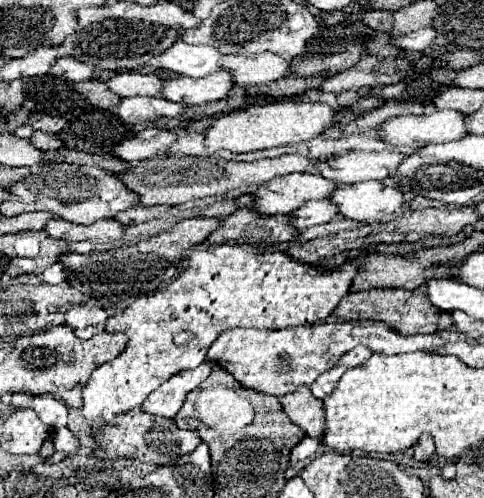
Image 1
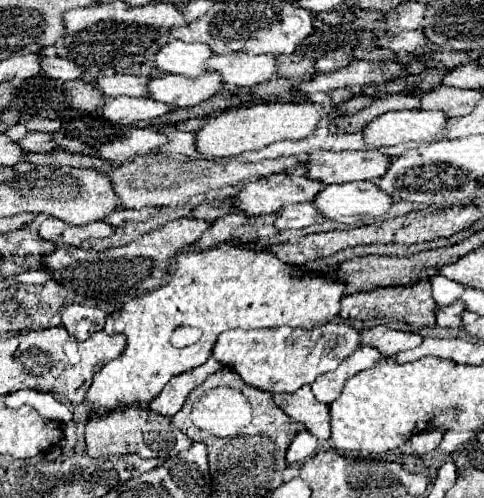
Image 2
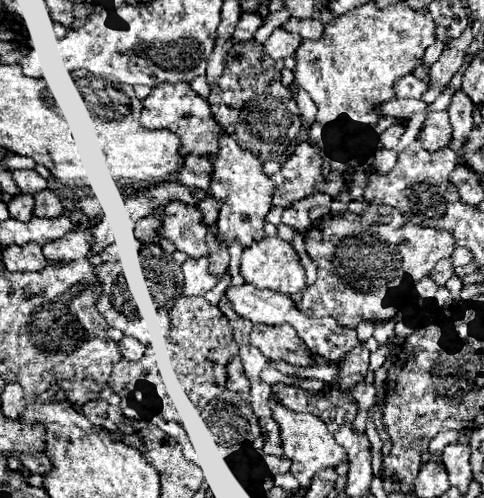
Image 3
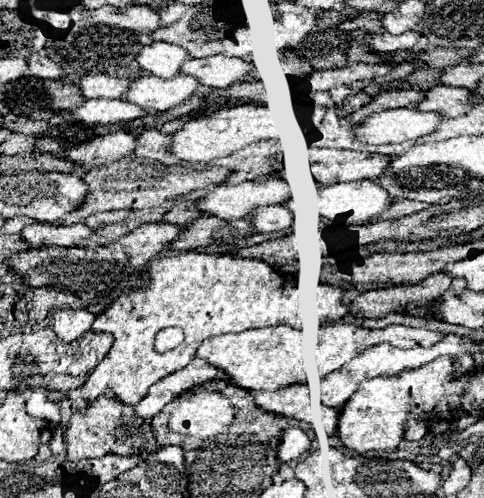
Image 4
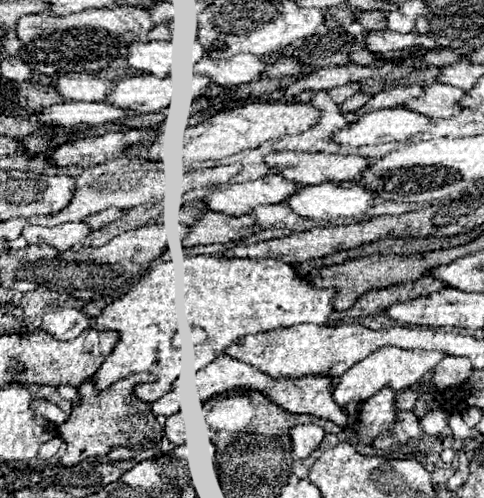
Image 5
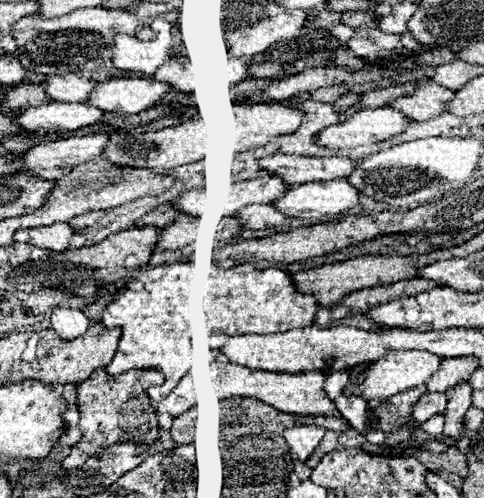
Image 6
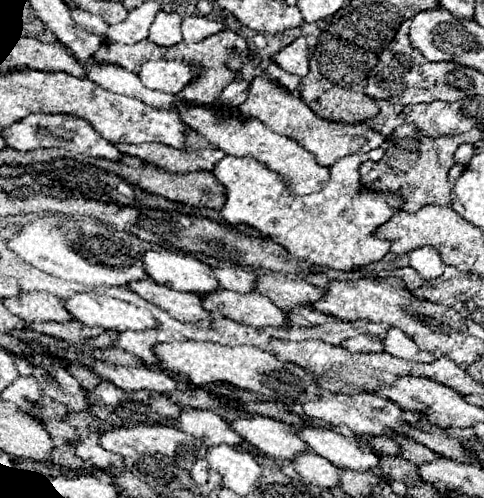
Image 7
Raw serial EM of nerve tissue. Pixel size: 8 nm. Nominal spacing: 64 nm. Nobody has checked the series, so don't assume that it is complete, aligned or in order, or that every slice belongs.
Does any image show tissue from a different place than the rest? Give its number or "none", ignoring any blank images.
3

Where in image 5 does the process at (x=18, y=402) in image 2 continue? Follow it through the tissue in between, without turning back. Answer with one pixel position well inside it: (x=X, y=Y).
(x=42, y=408)

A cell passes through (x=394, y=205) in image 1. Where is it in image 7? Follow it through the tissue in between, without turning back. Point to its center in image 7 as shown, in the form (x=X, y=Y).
(x=182, y=272)

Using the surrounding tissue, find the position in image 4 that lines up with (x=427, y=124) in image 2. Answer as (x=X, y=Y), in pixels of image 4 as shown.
(x=439, y=122)

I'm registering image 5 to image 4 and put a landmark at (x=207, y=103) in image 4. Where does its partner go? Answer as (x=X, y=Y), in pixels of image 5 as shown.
(x=232, y=100)

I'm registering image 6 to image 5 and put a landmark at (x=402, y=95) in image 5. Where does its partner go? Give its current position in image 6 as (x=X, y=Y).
(x=401, y=96)

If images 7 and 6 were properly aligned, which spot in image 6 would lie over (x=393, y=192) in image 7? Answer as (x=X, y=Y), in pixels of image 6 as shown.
(x=128, y=370)

